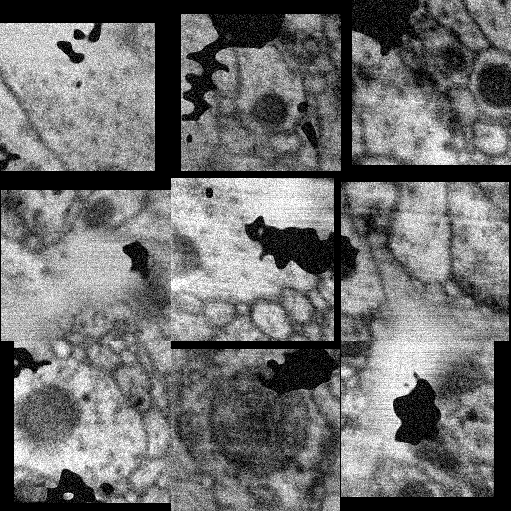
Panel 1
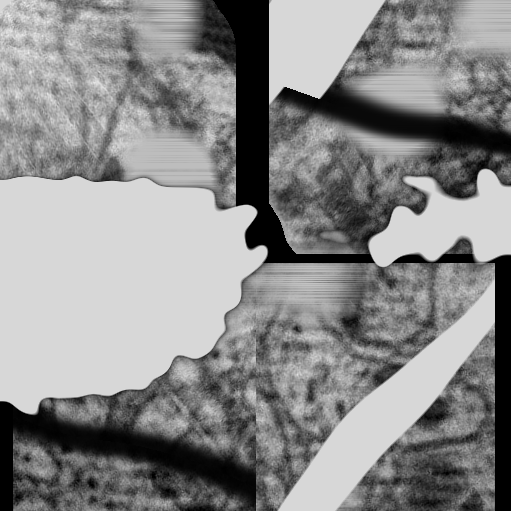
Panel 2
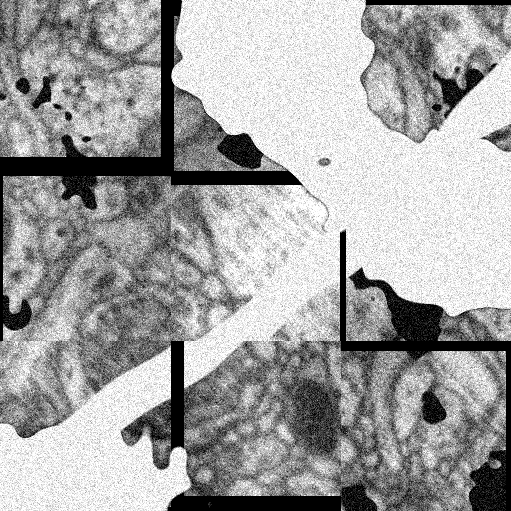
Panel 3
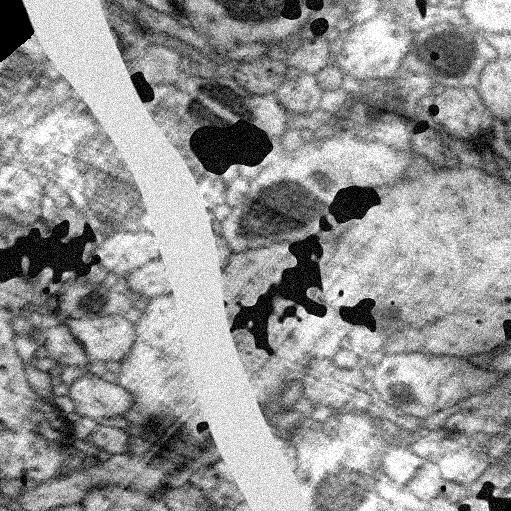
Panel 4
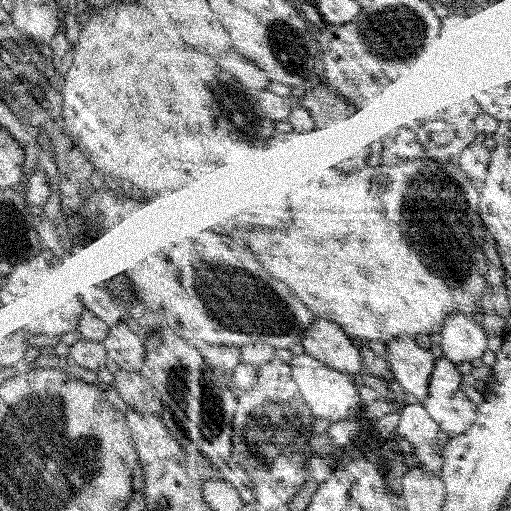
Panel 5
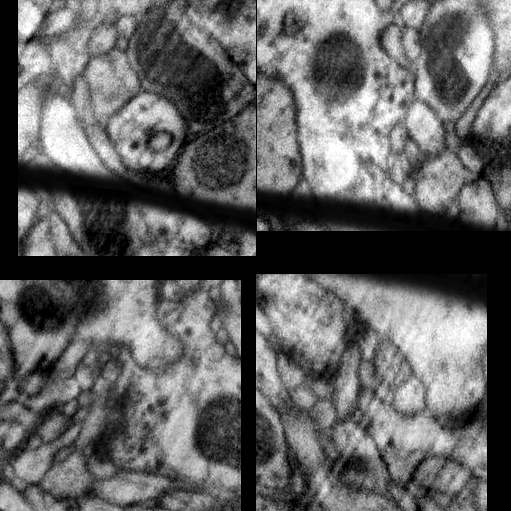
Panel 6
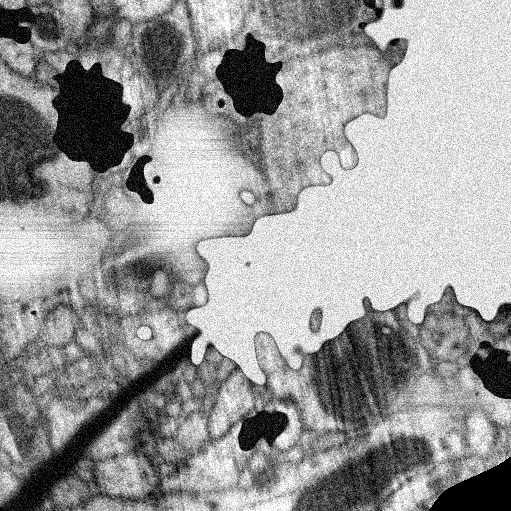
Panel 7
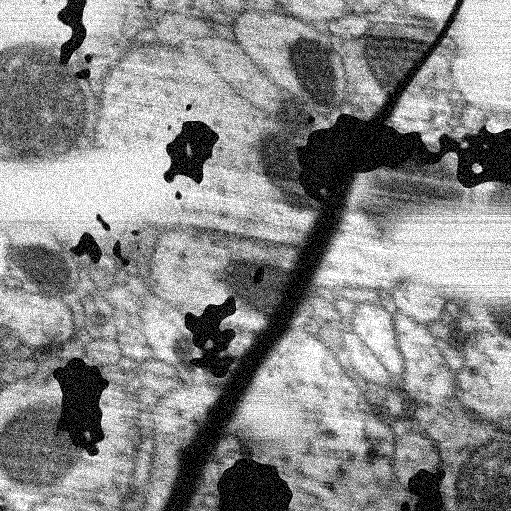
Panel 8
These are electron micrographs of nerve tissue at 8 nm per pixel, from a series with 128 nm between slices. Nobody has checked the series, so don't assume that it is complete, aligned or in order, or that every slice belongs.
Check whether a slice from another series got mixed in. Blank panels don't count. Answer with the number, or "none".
6

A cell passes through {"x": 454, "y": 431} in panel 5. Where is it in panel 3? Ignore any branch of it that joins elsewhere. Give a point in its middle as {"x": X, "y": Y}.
{"x": 342, "y": 451}

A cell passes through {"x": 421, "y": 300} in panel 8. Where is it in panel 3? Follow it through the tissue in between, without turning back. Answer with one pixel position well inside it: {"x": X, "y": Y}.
{"x": 414, "y": 388}

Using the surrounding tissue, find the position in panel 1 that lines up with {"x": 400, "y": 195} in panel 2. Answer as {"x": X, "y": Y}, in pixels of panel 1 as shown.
{"x": 283, "y": 510}

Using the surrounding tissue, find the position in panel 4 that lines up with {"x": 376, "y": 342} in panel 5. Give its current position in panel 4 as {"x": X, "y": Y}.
{"x": 131, "y": 318}

